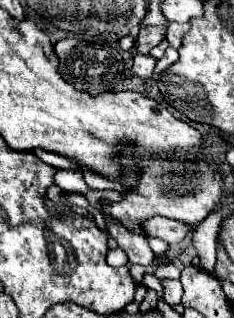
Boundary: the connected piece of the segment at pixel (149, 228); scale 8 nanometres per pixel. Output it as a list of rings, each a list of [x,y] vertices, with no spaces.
[[[151,217],[151,221],[143,221],[143,233],[147,237],[157,237],[169,245],[179,243],[187,231],[189,231],[189,225],[167,217]]]

